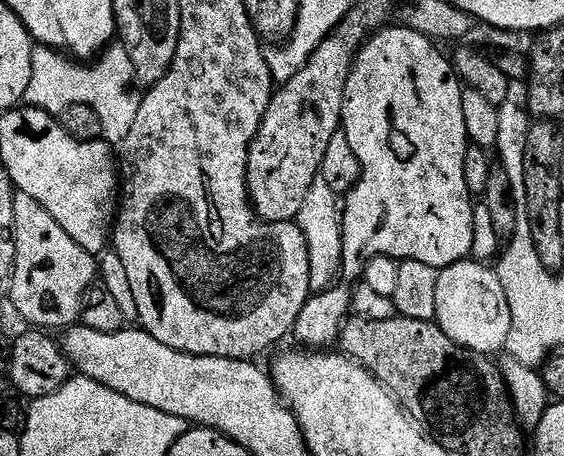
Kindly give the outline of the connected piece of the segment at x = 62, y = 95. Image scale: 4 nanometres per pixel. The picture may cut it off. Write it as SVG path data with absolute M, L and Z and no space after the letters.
M39 46L33 54L33 74L29 78L26 103L50 112L56 118L78 104L89 106L97 118L101 118L102 139L112 146L119 146L137 119L141 96L135 93L135 88L137 81L133 62L129 62L129 54L122 46L108 47L90 66L60 54L54 48Z

